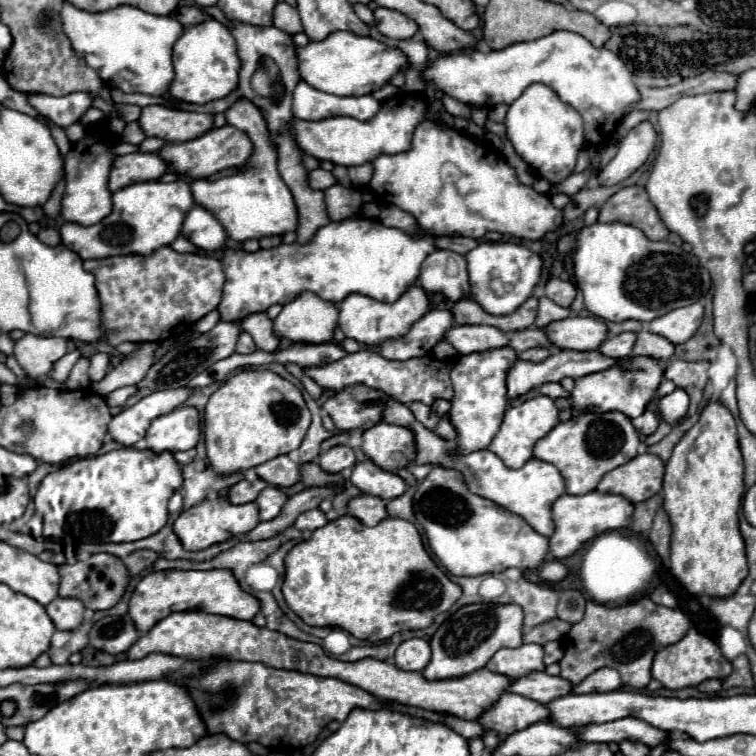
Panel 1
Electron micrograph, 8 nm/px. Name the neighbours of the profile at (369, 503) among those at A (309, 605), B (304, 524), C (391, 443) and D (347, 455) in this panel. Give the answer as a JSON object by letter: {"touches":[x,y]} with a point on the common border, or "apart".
{"A":{"touches":[365,524]},"B":"apart","C":"apart","D":"apart"}

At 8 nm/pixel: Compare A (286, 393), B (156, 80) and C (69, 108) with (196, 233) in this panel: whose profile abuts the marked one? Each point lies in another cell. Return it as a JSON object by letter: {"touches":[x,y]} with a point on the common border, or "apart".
{"A":"apart","B":"apart","C":"apart"}

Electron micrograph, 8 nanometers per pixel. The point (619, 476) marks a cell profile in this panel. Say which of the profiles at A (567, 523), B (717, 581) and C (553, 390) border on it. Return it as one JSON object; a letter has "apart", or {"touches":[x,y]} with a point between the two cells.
{"A":{"touches":[616,494]},"B":{"touches":[663,477]},"C":"apart"}

